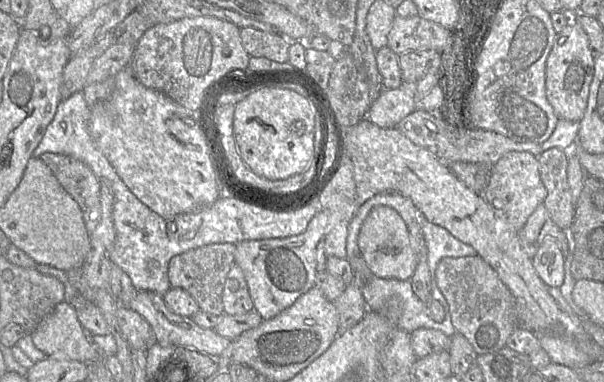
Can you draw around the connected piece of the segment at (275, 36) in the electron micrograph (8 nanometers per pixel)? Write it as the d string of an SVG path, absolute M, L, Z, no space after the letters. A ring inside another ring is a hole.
M246 27L240 29L241 42L252 57L265 57L278 63L288 62L291 41L280 33L267 33Z

